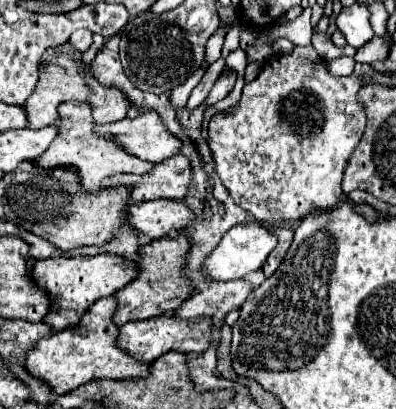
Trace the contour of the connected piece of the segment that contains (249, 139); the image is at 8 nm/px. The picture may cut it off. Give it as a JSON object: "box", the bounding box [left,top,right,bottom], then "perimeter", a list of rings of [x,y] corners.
{"box":[209,46,377,224],"perimeter":[[[295,46],[291,54],[275,54],[267,60],[265,70],[261,70],[253,82],[245,84],[235,112],[231,116],[217,114],[209,122],[209,148],[215,174],[235,204],[263,224],[301,220],[317,210],[331,210],[337,206],[343,194],[343,170],[363,136],[363,106],[357,102],[357,92],[367,82],[357,80],[361,74],[377,72],[367,64],[356,62],[351,76],[331,76],[313,46]]]}

